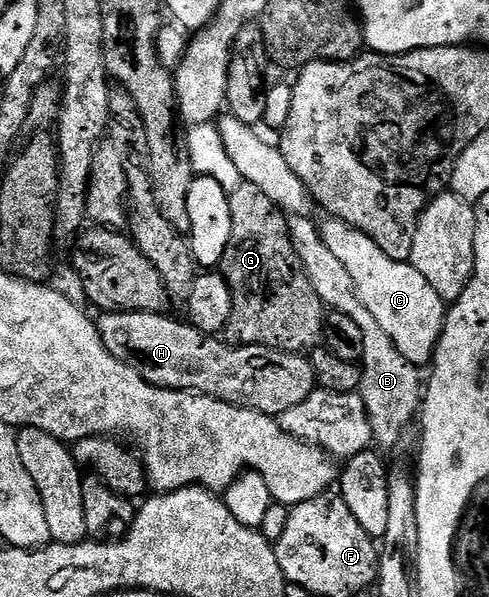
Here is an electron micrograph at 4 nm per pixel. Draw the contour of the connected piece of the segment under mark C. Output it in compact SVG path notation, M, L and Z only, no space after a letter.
M325 219L325 222L320 222L319 228L323 243L327 243L327 247L331 247L331 252L339 258L339 263L343 263L343 267L347 267L347 271L351 274L351 279L355 279L355 291L359 291L359 299L363 299L363 307L367 307L367 311L371 311L371 315L375 315L375 320L379 322L379 327L383 327L383 331L387 331L387 336L391 339L391 343L395 343L399 355L403 355L403 359L407 359L418 367L428 366L433 360L433 352L437 350L437 344L445 326L445 314L447 312L447 303L442 297L435 295L435 287L431 287L431 283L427 283L427 279L423 279L423 275L419 275L419 271L415 271L415 267L409 261L391 259L366 233L358 229L351 229L345 221Z

